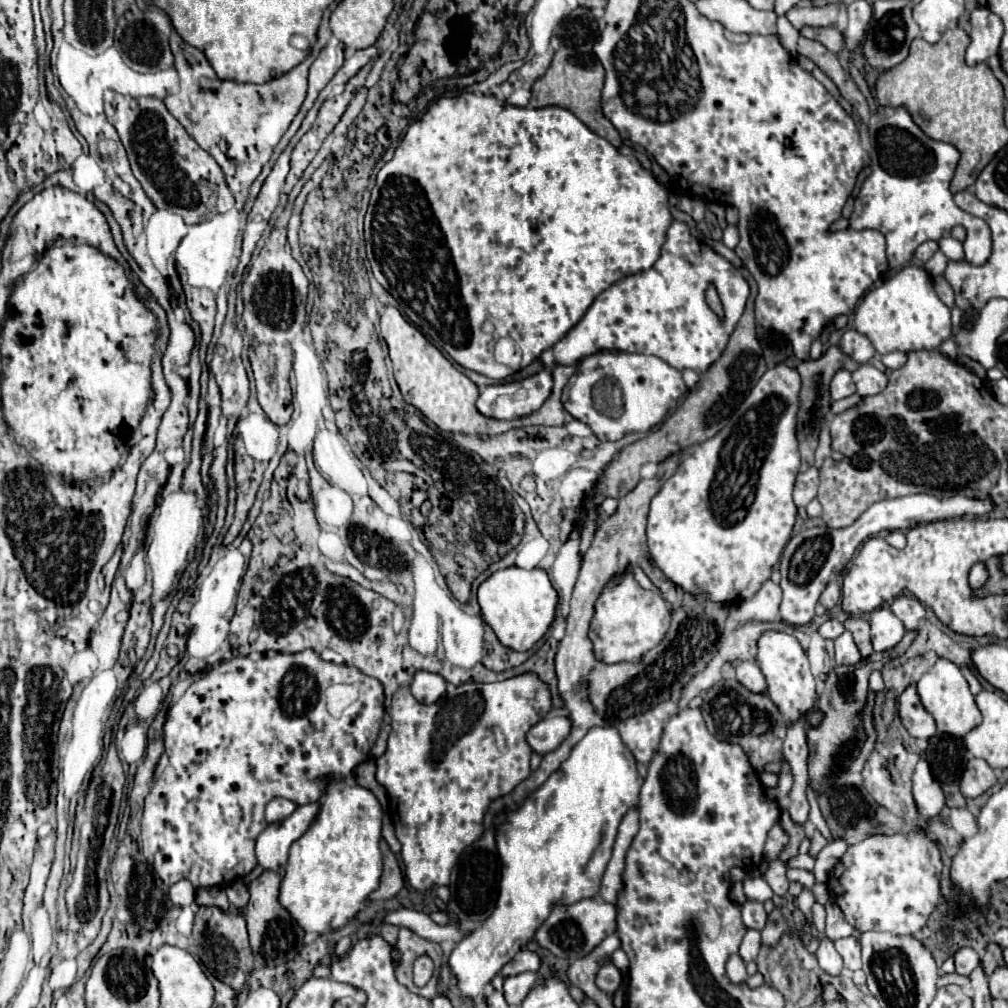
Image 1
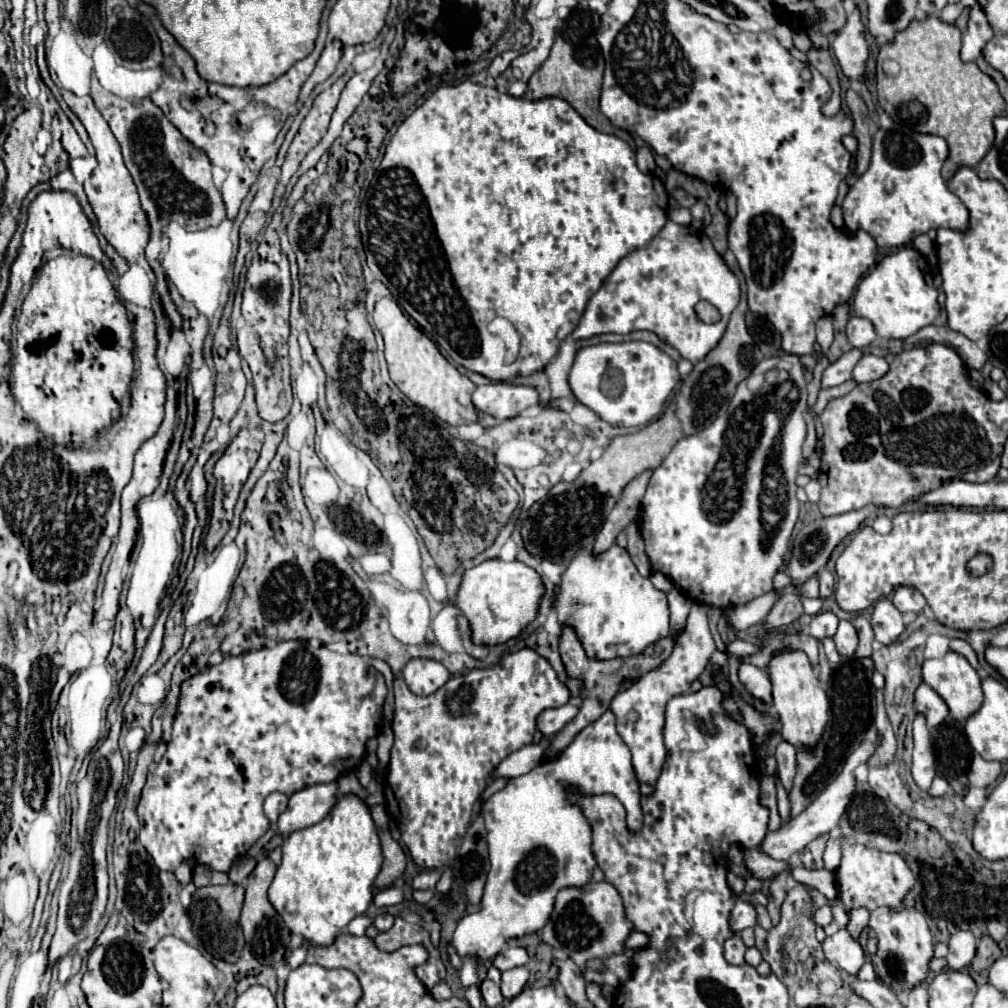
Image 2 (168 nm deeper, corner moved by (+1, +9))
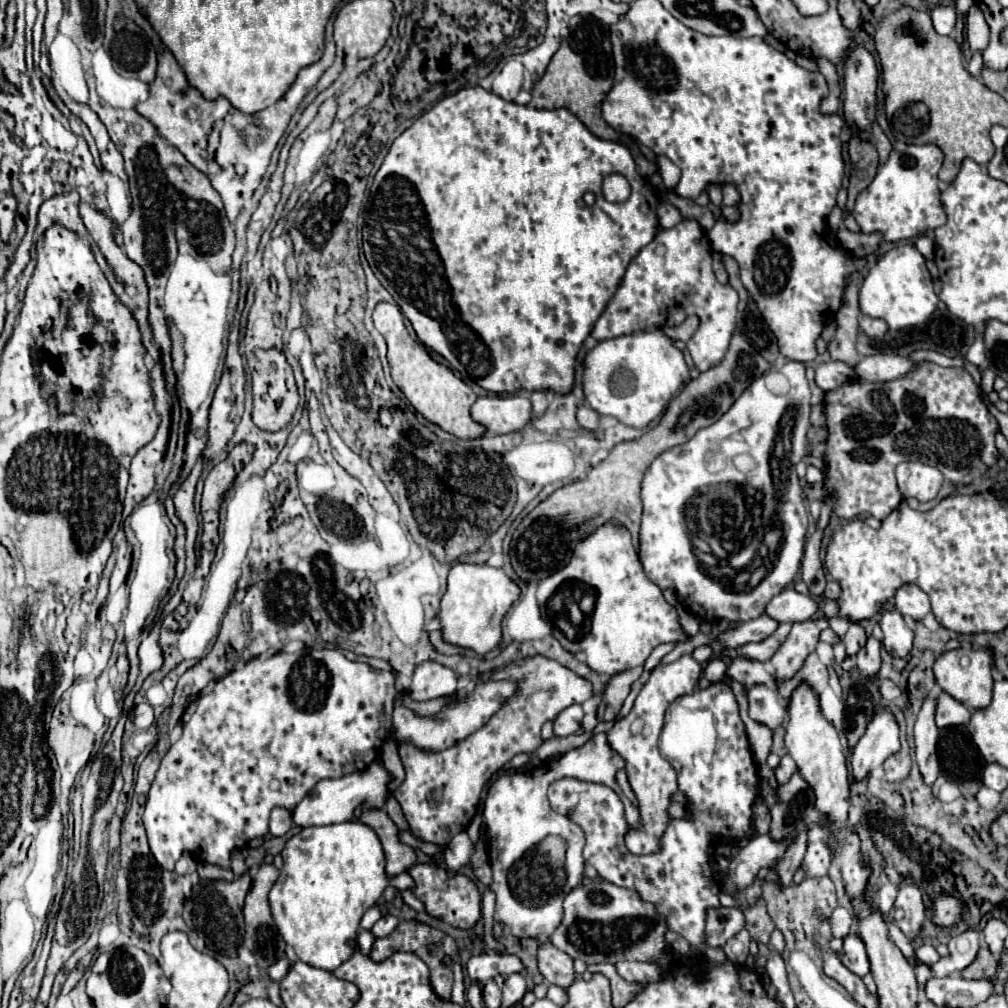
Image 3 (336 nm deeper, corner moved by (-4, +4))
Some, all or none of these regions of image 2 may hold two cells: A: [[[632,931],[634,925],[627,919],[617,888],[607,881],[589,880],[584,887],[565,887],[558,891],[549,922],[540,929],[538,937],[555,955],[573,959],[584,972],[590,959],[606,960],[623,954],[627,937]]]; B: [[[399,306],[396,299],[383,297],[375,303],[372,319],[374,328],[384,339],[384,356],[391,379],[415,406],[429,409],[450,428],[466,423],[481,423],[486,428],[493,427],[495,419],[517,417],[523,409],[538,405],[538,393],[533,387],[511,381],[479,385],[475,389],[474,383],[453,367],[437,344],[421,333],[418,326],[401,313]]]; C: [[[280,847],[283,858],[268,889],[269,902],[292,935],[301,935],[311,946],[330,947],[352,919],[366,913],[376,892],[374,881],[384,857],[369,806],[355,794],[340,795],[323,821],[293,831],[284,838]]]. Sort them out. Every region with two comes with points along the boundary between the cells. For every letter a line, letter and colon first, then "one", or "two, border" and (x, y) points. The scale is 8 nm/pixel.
A: one
B: two, border (475, 389), (471, 395), (471, 402), (480, 411), (494, 419)
C: one

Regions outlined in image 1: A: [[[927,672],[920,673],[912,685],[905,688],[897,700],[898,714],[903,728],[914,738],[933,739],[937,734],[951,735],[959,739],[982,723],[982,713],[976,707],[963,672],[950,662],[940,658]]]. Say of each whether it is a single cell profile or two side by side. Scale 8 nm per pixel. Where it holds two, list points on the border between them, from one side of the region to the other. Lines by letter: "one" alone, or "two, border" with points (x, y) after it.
A: two, border (914, 684), (921, 704), (933, 719), (938, 733)

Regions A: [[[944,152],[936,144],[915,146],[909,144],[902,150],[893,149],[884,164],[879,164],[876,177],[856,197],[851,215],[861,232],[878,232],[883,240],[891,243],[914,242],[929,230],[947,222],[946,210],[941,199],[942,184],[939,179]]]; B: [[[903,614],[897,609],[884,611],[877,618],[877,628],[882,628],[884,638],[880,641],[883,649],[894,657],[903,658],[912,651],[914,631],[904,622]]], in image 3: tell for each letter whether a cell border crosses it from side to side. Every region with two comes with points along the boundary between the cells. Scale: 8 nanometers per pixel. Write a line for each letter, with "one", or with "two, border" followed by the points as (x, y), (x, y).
A: one
B: one

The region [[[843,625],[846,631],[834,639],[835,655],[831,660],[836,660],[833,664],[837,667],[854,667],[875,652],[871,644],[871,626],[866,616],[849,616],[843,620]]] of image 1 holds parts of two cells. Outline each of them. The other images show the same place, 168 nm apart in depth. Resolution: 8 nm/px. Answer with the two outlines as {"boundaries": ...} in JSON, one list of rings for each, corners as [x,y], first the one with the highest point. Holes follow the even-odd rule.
{"boundaries":[[[[849,616],[843,620],[846,630],[853,634],[854,643],[860,649],[863,658],[871,656],[875,652],[871,644],[871,626],[866,616]]],[[[848,630],[834,639],[833,647],[835,655],[831,660],[836,660],[833,663],[834,666],[854,667],[855,664],[859,664],[863,660],[860,649],[854,643],[853,634]]]]}

